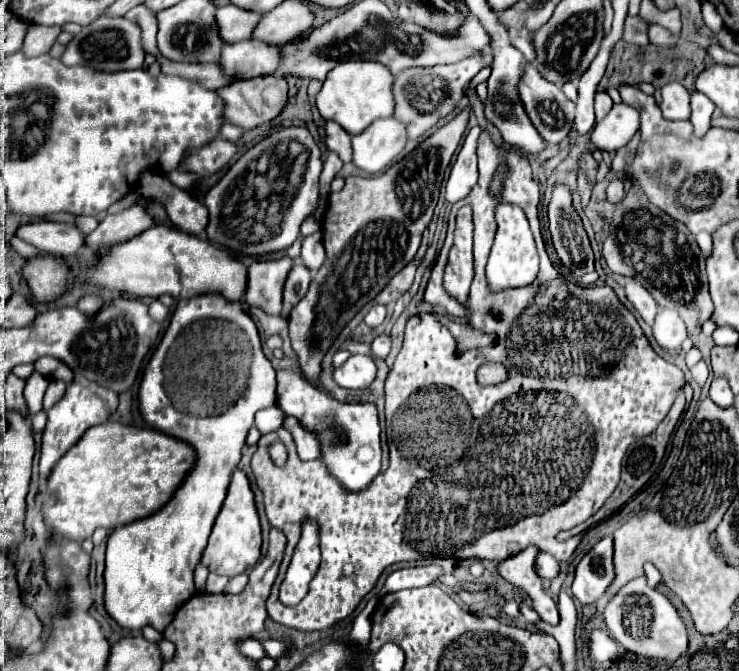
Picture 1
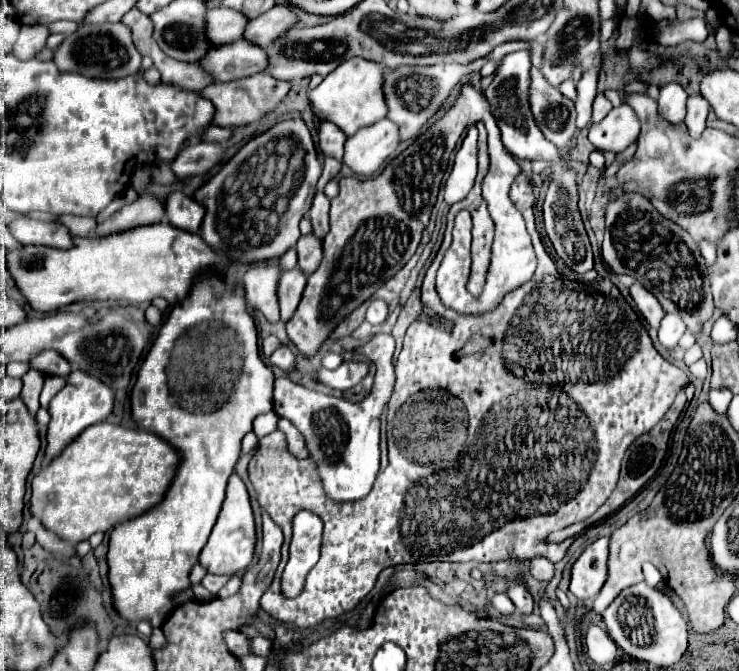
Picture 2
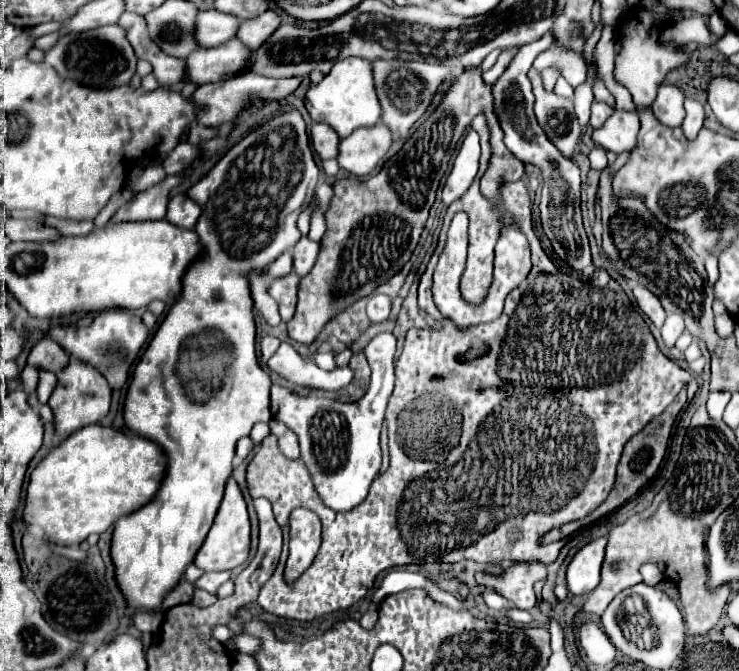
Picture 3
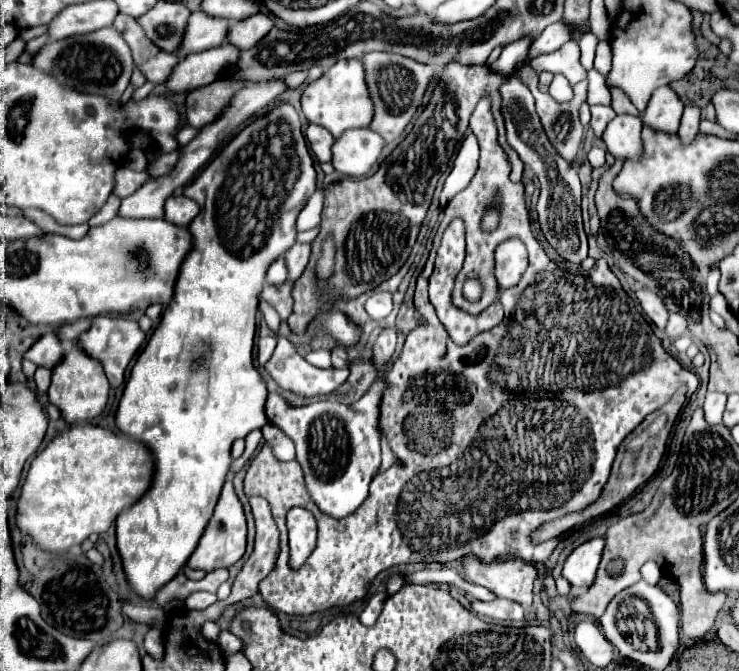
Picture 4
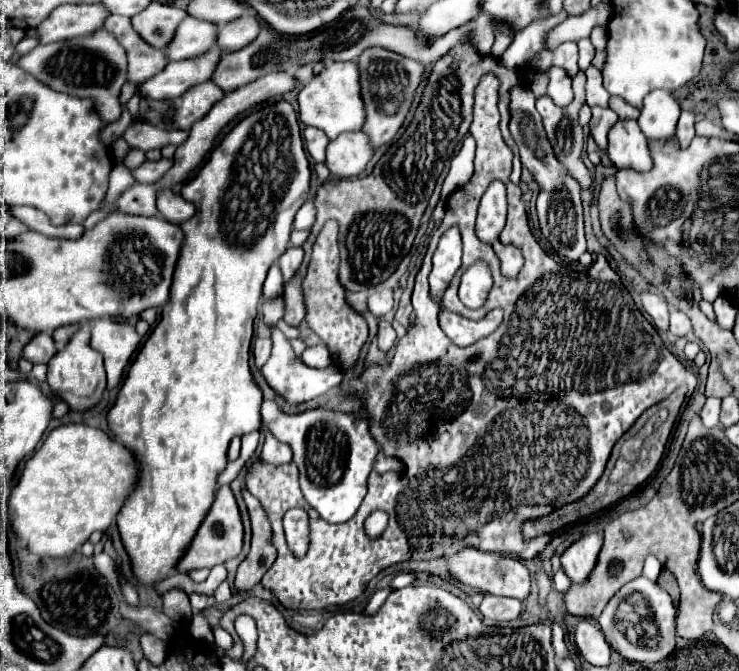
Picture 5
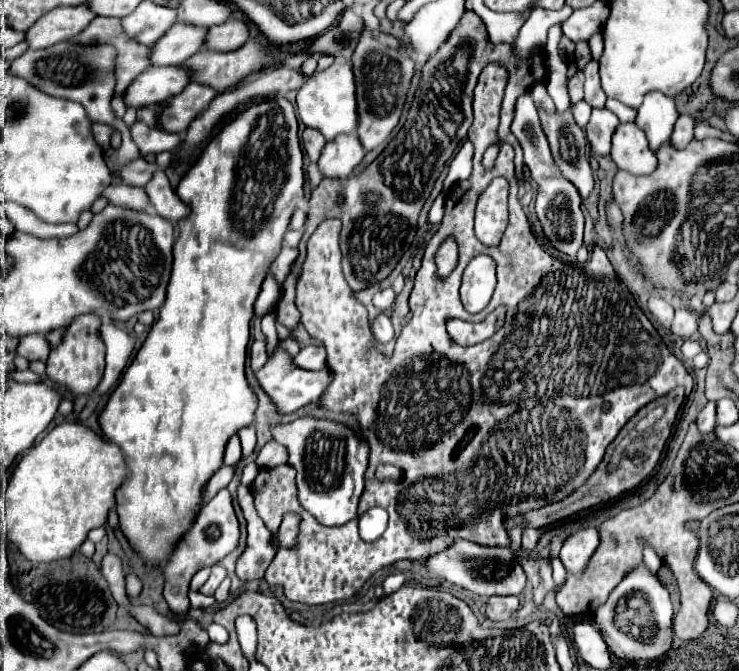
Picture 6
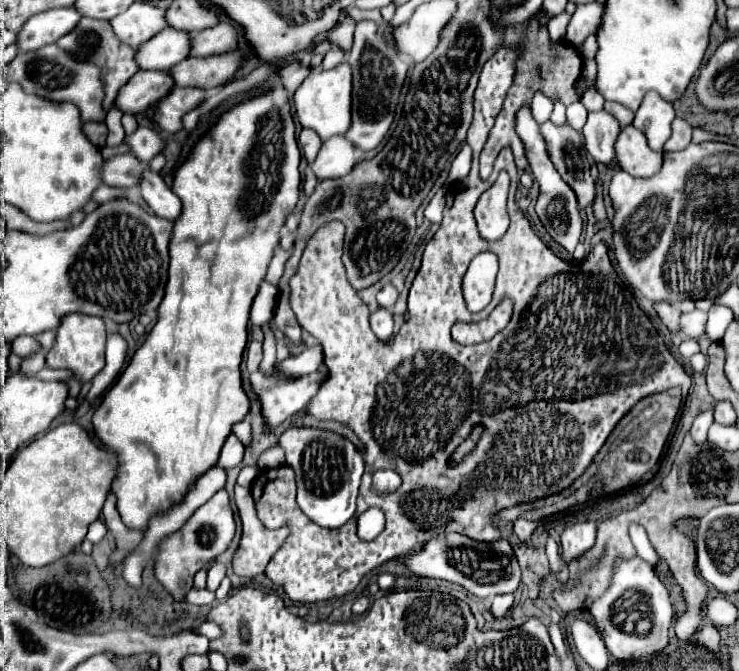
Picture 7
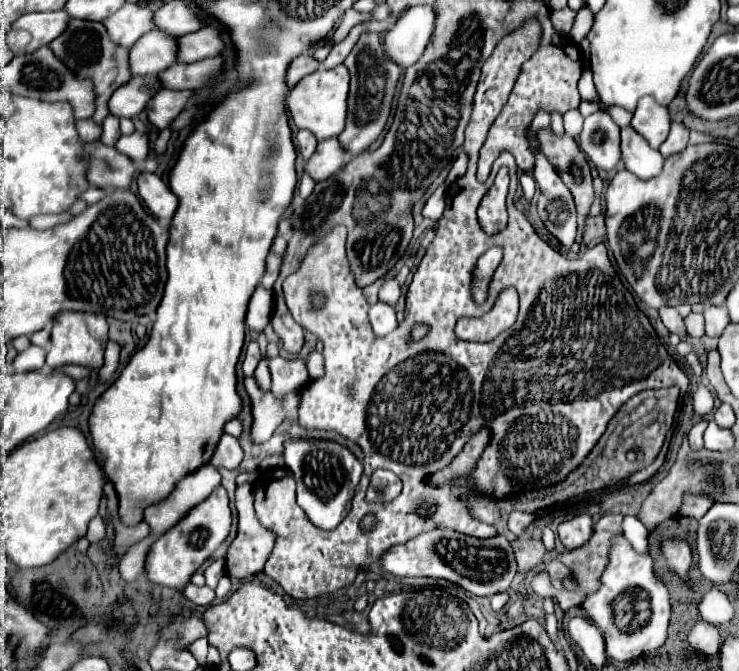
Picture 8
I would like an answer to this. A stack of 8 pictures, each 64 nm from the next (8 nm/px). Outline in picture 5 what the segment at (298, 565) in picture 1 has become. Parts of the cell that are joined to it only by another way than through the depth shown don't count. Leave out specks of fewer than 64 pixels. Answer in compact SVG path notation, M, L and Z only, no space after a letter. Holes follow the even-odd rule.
M290 508L284 516L284 532L294 556L302 558L308 552L308 544L310 544L308 514L302 508Z

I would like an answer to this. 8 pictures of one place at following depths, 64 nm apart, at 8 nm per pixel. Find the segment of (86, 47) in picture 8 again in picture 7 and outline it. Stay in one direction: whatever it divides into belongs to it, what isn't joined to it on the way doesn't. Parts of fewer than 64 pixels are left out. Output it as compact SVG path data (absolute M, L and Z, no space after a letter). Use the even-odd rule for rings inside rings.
M82 18L80 26L76 26L76 30L72 30L72 34L66 34L64 38L60 38L56 44L60 48L72 52L74 56L98 62L98 66L102 66L102 78L104 78L104 84L106 84L106 98L104 98L104 108L106 110L116 100L118 90L140 70L140 66L136 62L136 50L130 48L126 42L118 40L118 36L112 30L112 24L108 20Z

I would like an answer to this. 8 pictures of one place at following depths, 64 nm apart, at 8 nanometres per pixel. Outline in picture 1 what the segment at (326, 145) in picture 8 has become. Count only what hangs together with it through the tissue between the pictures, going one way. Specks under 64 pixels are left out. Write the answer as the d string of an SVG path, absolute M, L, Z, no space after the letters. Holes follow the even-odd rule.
M380 118L368 126L368 130L352 138L352 162L368 174L386 172L400 156L406 142L408 132L404 122L398 118Z

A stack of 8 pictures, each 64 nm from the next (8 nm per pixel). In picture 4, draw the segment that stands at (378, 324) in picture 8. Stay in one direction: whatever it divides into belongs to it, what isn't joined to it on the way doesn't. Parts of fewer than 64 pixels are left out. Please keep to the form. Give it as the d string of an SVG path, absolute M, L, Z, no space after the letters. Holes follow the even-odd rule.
M384 328L372 346L372 362L378 370L378 380L354 404L314 402L308 406L290 406L280 394L268 394L266 414L272 424L282 428L296 444L296 460L306 474L306 486L312 500L324 514L344 518L352 514L368 496L368 484L380 468L380 402L386 390L386 368L397 345L394 328Z

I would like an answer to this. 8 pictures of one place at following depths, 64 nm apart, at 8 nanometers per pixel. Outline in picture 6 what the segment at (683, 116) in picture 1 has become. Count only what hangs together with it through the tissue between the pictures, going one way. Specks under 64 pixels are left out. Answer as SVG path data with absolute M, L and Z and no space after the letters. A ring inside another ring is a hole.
M648 92L638 108L636 124L644 130L650 148L658 150L660 144L670 140L676 118L678 112L672 98L664 96L662 92Z

